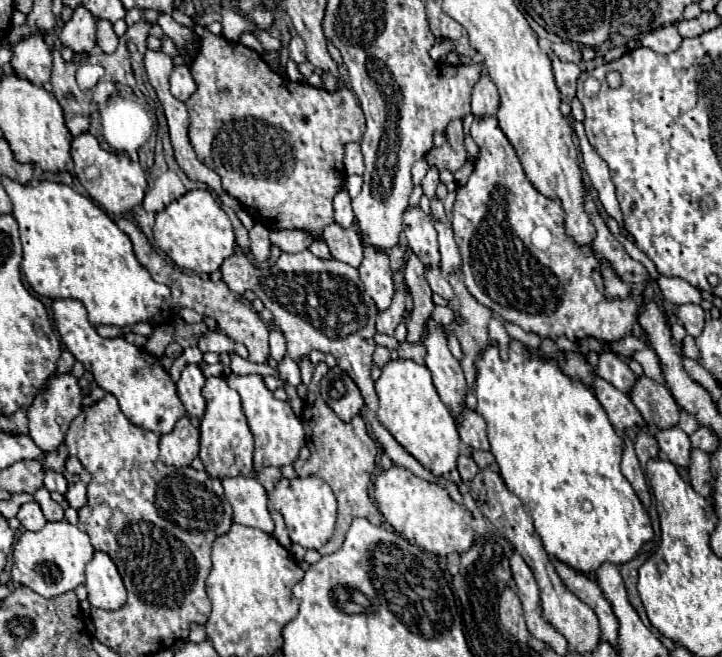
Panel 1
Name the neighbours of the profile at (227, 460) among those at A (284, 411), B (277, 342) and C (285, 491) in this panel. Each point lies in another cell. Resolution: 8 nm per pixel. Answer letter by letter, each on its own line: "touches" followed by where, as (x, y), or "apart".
A: touches (246, 420)
B: apart
C: apart

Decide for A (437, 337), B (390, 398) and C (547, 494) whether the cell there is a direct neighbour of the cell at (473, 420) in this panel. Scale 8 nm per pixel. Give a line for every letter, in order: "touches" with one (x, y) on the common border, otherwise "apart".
A: touches (461, 414)
B: touches (459, 436)
C: touches (486, 428)

